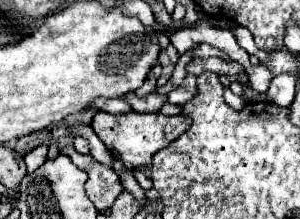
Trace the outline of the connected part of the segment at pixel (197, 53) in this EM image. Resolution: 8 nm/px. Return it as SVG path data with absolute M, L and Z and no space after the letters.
M202 43L198 47L194 47L193 57L207 58L207 57L220 57L224 58L225 53L215 47L211 47L211 45Z

